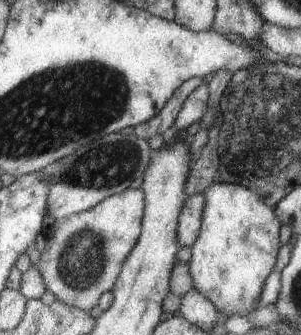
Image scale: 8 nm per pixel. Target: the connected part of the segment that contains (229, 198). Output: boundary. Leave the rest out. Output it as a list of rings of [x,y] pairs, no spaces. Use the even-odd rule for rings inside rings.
[[[218,183],[211,184],[206,187],[206,190],[202,193],[204,204],[201,212],[201,225],[199,228],[198,238],[194,241],[191,251],[191,259],[188,263],[189,273],[193,282],[193,289],[203,294],[203,297],[212,303],[212,306],[224,315],[246,315],[248,312],[258,307],[257,298],[260,296],[262,287],[266,277],[272,272],[272,268],[276,263],[276,256],[278,248],[281,245],[279,243],[279,228],[281,224],[273,213],[273,209],[270,208],[254,191],[247,189],[246,187],[238,186],[237,184]]]

